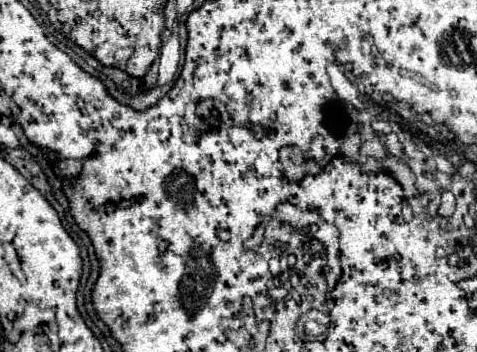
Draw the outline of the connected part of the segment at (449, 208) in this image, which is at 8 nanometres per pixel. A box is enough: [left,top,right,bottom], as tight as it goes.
[439,192,455,218]

